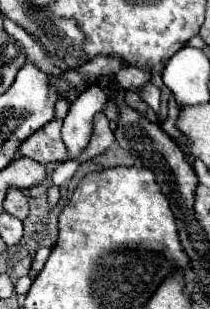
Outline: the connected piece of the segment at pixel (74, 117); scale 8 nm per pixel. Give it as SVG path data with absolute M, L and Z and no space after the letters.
M100 86L86 88L72 104L64 118L62 140L68 146L68 158L76 158L86 148L92 134L92 118L108 102L106 92Z

